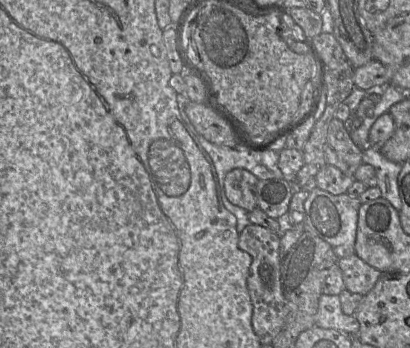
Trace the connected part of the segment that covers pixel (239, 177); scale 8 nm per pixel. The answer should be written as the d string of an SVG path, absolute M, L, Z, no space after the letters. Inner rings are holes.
M232 169L223 180L224 193L230 202L246 211L251 211L257 207L256 186L258 180L246 169Z

